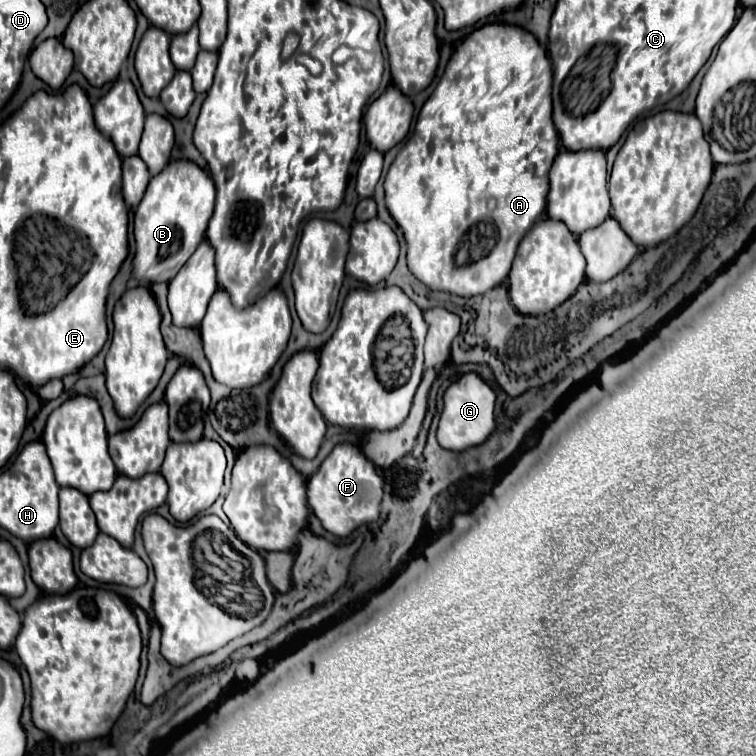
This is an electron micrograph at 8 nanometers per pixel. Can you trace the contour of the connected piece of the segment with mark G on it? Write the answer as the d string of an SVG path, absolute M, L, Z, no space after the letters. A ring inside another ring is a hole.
M473 372L463 374L457 382L453 382L445 390L443 400L445 400L445 408L439 420L439 428L437 428L437 440L441 448L461 452L465 448L479 446L489 438L489 434L495 428L495 414L493 414L495 392L477 374Z

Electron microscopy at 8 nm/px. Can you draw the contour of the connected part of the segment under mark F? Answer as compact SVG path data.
M337 444L319 470L307 480L307 498L313 514L321 520L321 526L333 536L345 538L361 524L375 522L379 518L383 480L373 462L369 462L357 446Z

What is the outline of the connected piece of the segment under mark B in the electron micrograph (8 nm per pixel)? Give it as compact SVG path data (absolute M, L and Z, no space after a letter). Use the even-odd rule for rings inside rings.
M175 160L151 178L147 192L135 212L137 254L133 278L145 282L169 282L205 240L205 230L215 206L215 184L195 162Z

